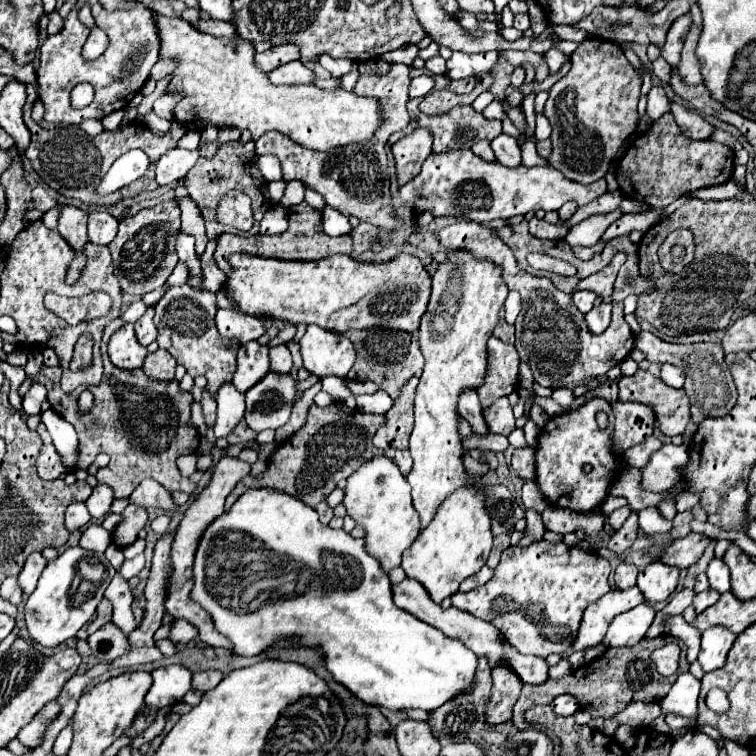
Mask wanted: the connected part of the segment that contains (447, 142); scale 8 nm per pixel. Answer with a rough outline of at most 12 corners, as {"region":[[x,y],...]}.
{"region":[[422,99],[408,101],[410,125],[390,143],[418,127],[434,135],[434,151],[470,149],[502,133],[470,105],[440,117],[420,113]]}

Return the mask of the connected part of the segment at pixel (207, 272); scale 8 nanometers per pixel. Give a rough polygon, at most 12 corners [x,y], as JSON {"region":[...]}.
{"region":[[216,239],[202,255],[204,289],[216,293],[226,275],[216,267]]}

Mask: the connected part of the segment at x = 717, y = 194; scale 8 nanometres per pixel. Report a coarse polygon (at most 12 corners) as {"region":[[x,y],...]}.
{"region":[[734,181],[690,193],[698,199],[732,199],[742,193]]}

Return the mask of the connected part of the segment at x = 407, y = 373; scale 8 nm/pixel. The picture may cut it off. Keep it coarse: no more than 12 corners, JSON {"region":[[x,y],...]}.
{"region":[[372,327],[346,331],[356,347],[348,379],[398,399],[424,365],[418,339]]}

